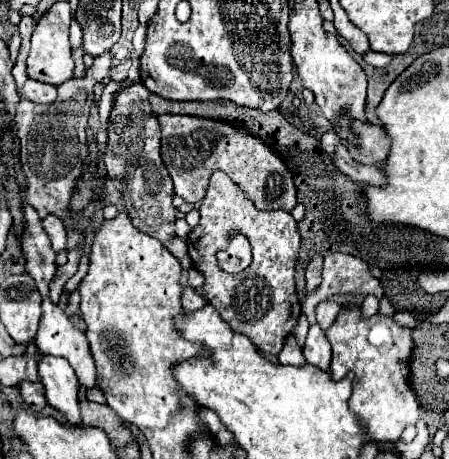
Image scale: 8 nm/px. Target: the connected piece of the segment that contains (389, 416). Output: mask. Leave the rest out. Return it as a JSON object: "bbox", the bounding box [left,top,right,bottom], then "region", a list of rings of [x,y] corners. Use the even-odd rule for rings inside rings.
{"bbox":[326,303,420,443],"region":[[[348,303],[340,309],[336,321],[326,329],[326,337],[332,345],[332,365],[330,375],[334,381],[342,379],[348,371],[354,371],[354,391],[350,397],[352,411],[366,423],[368,437],[378,443],[396,441],[400,439],[400,433],[406,425],[416,423],[420,415],[420,403],[416,397],[416,391],[410,385],[410,359],[414,349],[412,329],[402,327],[394,323],[392,317],[362,317],[360,305]],[[374,323],[386,323],[390,329],[390,349],[380,351],[378,347],[372,347],[368,341],[368,331]]]}

